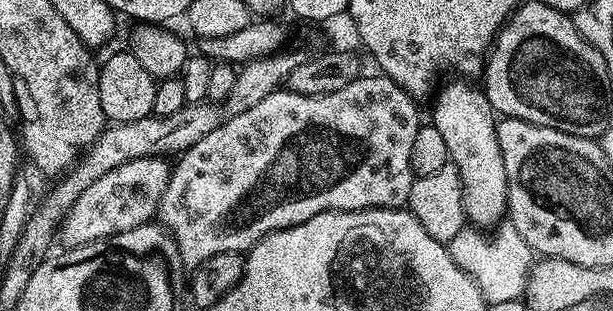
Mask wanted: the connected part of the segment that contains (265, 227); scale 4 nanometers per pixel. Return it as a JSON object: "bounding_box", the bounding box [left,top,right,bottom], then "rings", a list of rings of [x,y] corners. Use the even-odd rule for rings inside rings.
{"bounding_box":[159,76,423,268],"rings":[[[384,76],[356,78],[347,88],[339,88],[339,92],[327,92],[319,96],[303,96],[295,91],[282,88],[271,96],[265,96],[255,104],[255,108],[247,108],[247,112],[226,117],[219,128],[215,128],[203,140],[199,140],[189,150],[184,151],[176,159],[172,167],[169,183],[163,192],[163,200],[159,211],[160,225],[173,235],[177,243],[179,262],[188,268],[203,265],[211,256],[219,252],[248,252],[260,238],[266,238],[274,230],[286,230],[289,226],[303,224],[311,220],[311,216],[319,216],[328,210],[396,210],[404,207],[409,201],[411,184],[414,180],[413,165],[411,164],[411,148],[415,148],[415,136],[423,124],[423,118],[417,111],[418,99],[412,98],[395,80]]]}

